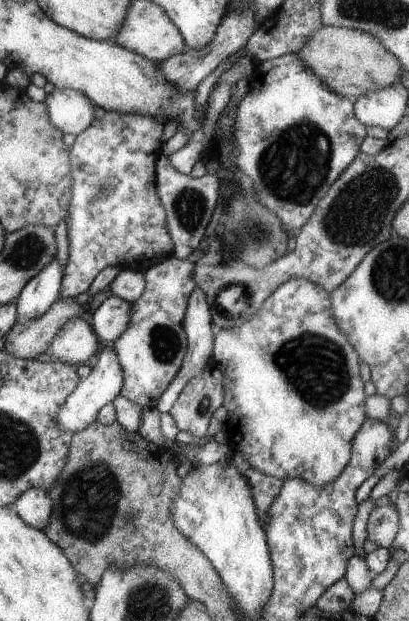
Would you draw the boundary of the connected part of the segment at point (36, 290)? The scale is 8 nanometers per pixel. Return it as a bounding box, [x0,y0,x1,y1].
[16,257,63,320]

